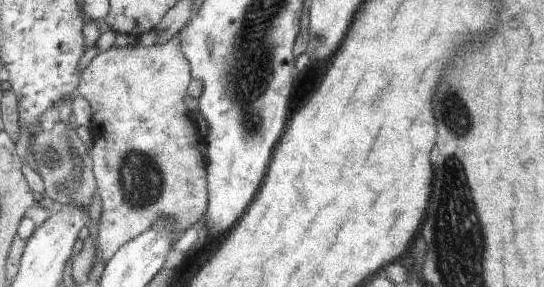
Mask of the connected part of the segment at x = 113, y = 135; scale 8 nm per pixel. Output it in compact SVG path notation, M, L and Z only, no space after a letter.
M188 20L183 28L171 40L166 43L155 43L150 47L139 47L129 45L126 47L111 47L105 52L100 52L95 56L90 64L84 69L83 78L79 82L79 90L81 96L86 98L92 108L92 123L90 124L90 136L92 138L92 148L89 149L88 154L92 160L92 171L96 178L98 186L98 195L102 200L101 219L98 221L99 231L96 239L96 258L99 258L103 264L116 256L116 252L133 238L139 237L147 229L157 225L161 218L168 218L170 229L172 230L173 238L180 238L183 236L187 228L191 228L203 214L205 214L205 204L207 204L207 180L205 180L205 164L203 164L203 154L201 148L205 146L205 140L201 138L195 120L189 118L187 108L183 106L183 96L185 90L191 82L191 75L189 74L189 63L187 62L187 55L183 51L182 42L179 36L181 32L187 28Z

